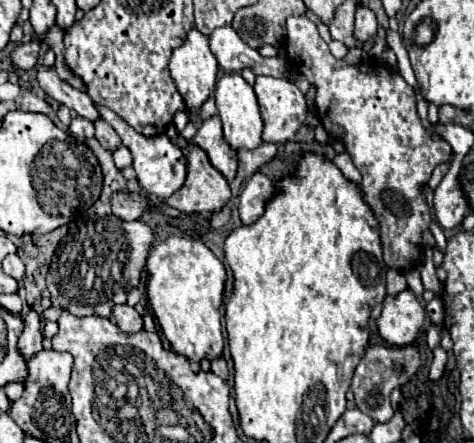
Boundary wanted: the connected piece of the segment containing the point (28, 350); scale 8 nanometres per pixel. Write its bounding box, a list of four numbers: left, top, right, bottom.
[17,309,43,361]

